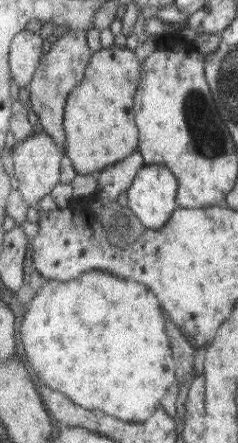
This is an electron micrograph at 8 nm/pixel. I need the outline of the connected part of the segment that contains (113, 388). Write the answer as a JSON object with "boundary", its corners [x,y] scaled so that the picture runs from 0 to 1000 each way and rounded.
{"boundary":[[[403,607],[349,619],[349,623],[307,634],[239,634],[231,630],[197,634],[189,648],[160,659],[126,664],[118,677],[122,700],[109,707],[113,716],[92,727],[88,752],[97,756],[88,756],[88,765],[105,770],[113,801],[122,801],[130,819],[139,819],[139,828],[172,842],[176,860],[197,860],[239,883],[282,887],[298,901],[315,901],[349,919],[374,919],[374,923],[424,919],[450,932],[492,937],[492,941],[534,946],[534,950],[626,950],[651,937],[651,928],[668,919],[685,919],[693,887],[744,860],[744,810],[727,801],[735,792],[718,783],[718,761],[702,752],[702,729],[693,729],[702,720],[693,720],[693,707],[685,707],[676,675],[668,675],[668,668],[630,643],[567,630],[517,628],[458,609]]]}

